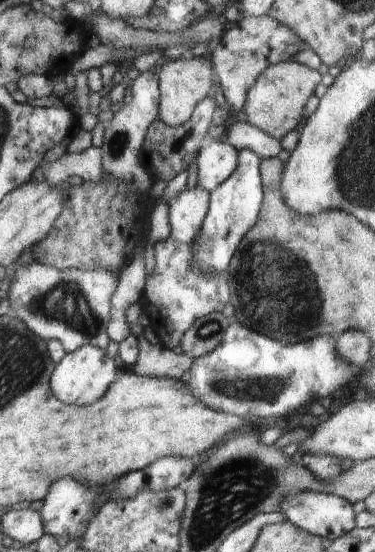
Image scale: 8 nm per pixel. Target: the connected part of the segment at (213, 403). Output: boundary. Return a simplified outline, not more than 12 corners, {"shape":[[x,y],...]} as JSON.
{"shape":[[236,321],[194,360],[216,411],[288,419],[354,379],[324,335],[284,345]]}

